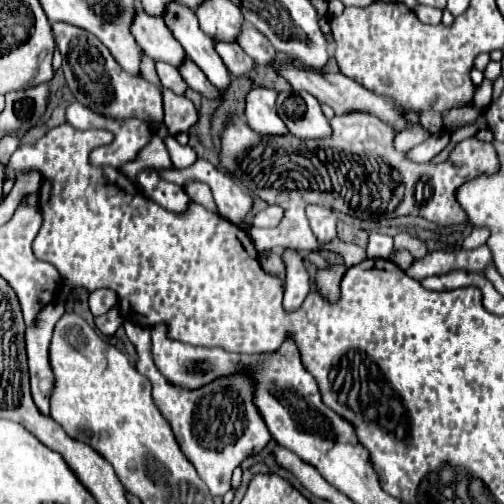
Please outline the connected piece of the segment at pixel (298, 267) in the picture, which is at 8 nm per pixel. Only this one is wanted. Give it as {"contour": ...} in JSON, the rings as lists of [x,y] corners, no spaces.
{"contour":[[[284,250],[282,262],[286,268],[286,292],[284,308],[296,310],[310,292],[310,274],[304,268],[304,258],[294,250]]]}

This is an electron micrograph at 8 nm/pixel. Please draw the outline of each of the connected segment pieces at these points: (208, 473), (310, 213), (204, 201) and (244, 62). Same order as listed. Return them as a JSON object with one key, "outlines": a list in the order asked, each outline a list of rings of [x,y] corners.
{"outlines":[[[[125,322],[124,329],[130,342],[136,346],[140,354],[136,368],[140,374],[144,374],[152,382],[154,404],[158,406],[160,414],[170,422],[170,428],[184,456],[192,462],[198,476],[206,482],[210,494],[224,496],[230,490],[230,478],[234,468],[240,466],[246,458],[258,454],[270,442],[270,432],[252,402],[252,396],[254,396],[252,380],[244,374],[234,374],[192,392],[172,386],[156,370],[152,362],[150,330],[134,322]]],[[[308,204],[306,216],[308,216],[312,232],[316,234],[316,238],[320,242],[330,242],[332,238],[336,238],[338,216],[334,214],[334,210],[324,208],[324,206],[316,206],[316,204]]],[[[188,180],[184,184],[184,192],[190,196],[190,200],[206,206],[208,210],[216,212],[216,204],[214,204],[214,198],[212,198],[212,192],[210,192],[210,186],[204,184],[204,182],[196,182],[196,180]]],[[[214,40],[214,48],[216,48],[218,56],[222,58],[222,62],[226,64],[226,68],[230,70],[230,74],[242,76],[254,68],[252,58],[248,58],[248,54],[244,54],[244,50],[240,50],[240,46],[236,42]]]]}

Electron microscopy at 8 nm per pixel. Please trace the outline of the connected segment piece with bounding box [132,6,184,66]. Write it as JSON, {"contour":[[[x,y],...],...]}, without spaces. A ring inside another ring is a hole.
{"contour":[[[142,6],[136,8],[136,18],[132,20],[132,36],[152,60],[162,60],[172,66],[184,62],[184,48],[170,34],[164,20],[150,16]]]}

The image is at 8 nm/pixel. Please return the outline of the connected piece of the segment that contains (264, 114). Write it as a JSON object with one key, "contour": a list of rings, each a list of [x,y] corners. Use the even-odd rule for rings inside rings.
{"contour":[[[254,86],[246,96],[246,122],[260,134],[288,134],[288,128],[276,114],[276,92]]]}

